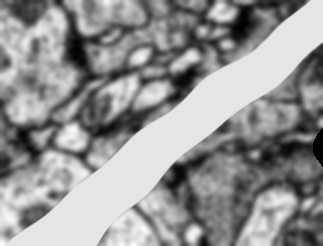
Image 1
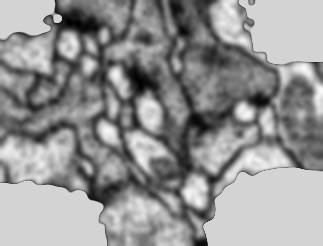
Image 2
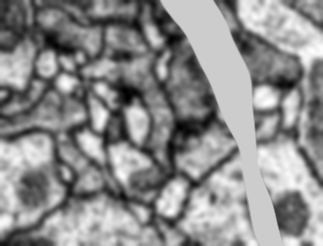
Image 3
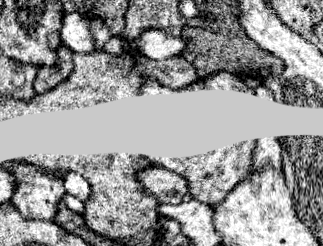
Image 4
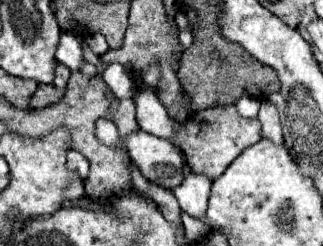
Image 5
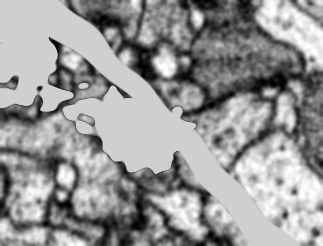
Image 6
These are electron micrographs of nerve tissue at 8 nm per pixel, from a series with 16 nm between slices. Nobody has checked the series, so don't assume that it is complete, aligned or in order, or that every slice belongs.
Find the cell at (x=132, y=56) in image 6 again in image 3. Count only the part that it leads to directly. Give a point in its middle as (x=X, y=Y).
(x=113, y=97)

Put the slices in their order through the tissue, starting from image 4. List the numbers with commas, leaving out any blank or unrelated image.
4, 6, 5, 1, 2, 3

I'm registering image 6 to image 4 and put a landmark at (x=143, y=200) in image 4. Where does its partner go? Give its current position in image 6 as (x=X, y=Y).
(x=125, y=181)

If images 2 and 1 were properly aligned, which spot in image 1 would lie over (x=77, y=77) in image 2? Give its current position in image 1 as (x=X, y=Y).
(x=192, y=19)

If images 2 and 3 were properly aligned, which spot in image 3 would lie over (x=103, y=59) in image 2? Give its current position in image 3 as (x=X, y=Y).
(x=83, y=77)

